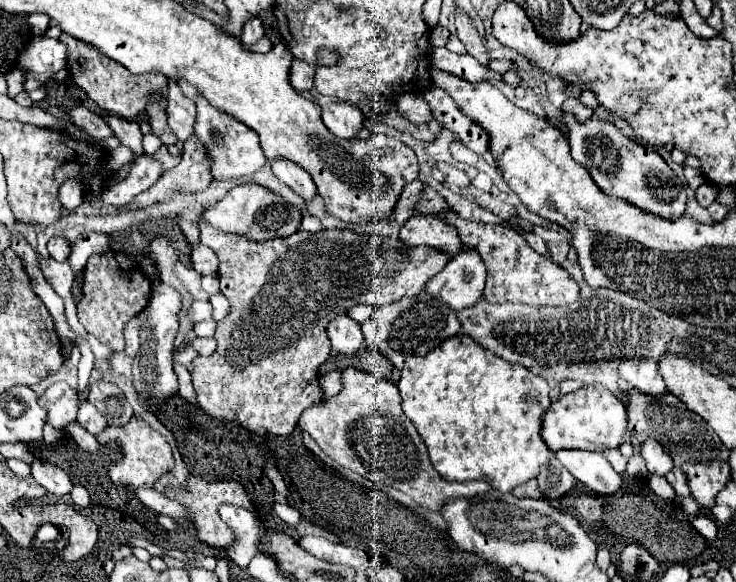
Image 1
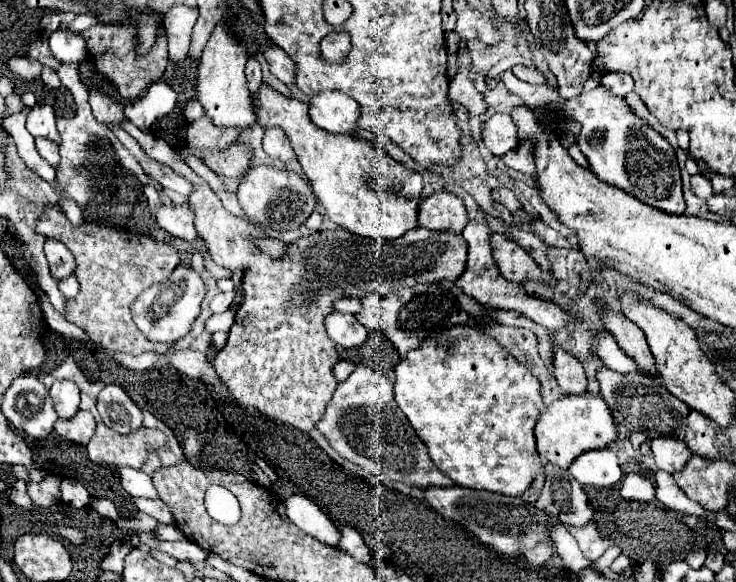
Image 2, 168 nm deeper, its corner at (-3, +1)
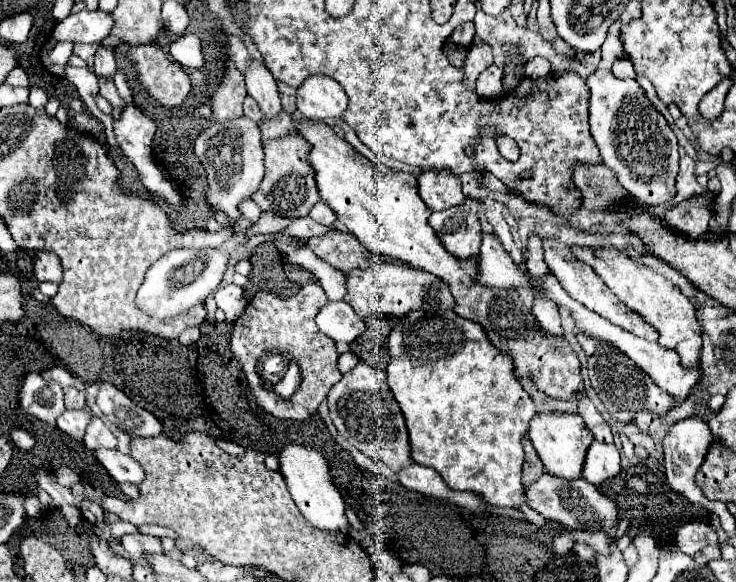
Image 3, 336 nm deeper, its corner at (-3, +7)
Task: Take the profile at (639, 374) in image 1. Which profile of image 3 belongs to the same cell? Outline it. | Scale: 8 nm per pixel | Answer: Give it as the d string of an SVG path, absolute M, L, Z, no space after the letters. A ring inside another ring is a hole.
M544 240L542 248L544 248L544 262L546 262L548 268L550 268L550 274L562 284L562 288L570 294L570 298L574 298L576 302L584 304L584 306L590 308L592 312L600 314L602 318L610 320L612 324L616 324L616 326L620 326L620 328L624 328L624 330L628 330L628 332L632 332L632 334L636 334L636 336L640 336L640 338L648 338L648 340L656 340L656 338L658 338L658 332L656 332L640 314L636 314L636 312L630 310L626 304L622 304L622 302L608 290L608 286L600 280L600 276L596 276L596 272L594 272L588 264L580 262L578 258L572 258L572 250L570 250L568 246L564 246L564 244L558 242L558 240Z

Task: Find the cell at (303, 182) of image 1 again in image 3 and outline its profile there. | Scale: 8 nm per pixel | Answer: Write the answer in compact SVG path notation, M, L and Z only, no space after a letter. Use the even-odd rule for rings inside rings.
M250 58L244 70L244 78L248 94L258 102L258 108L266 114L266 120L276 118L278 112L282 110L282 104L276 80L270 74L270 70L262 62Z

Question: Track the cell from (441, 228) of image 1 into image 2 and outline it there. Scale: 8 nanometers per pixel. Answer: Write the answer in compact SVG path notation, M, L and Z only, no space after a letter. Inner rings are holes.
M434 192L418 208L418 226L436 230L436 232L454 232L462 234L464 226L468 224L466 208L462 198L448 194L448 192Z

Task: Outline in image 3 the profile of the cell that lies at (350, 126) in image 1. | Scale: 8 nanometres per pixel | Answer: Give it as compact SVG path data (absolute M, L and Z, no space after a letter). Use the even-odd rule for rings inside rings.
M320 74L308 76L296 90L298 110L312 120L342 118L346 104L348 96L344 94L342 86L336 80Z

